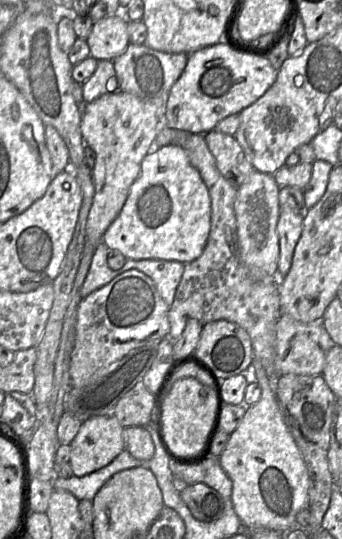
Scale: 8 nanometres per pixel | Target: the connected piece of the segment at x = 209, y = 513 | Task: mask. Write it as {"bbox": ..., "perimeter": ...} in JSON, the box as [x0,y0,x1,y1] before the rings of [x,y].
{"bbox":[180,483,223,522],"perimeter":[[[204,483],[181,486],[180,497],[199,521],[214,522],[223,514],[222,496]]]}

